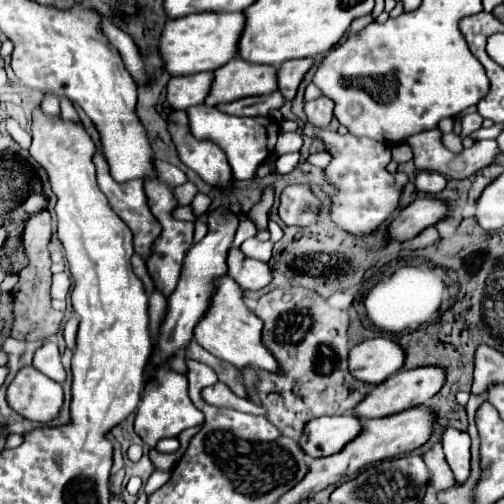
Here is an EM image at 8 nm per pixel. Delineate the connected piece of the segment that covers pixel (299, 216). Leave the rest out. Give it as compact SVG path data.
M290 185L280 195L278 215L286 225L312 225L318 217L318 199L306 185Z

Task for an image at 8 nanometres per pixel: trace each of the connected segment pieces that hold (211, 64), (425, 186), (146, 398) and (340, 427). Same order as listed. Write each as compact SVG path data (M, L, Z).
M192 13L170 19L162 35L162 59L172 75L216 71L238 55L238 41L244 29L244 13Z
M420 171L418 177L416 177L416 187L422 193L438 195L446 187L446 177L442 177L438 173L432 173L432 171Z
M156 369L156 375L152 381L144 385L144 395L140 401L140 407L136 411L136 423L134 431L136 435L150 447L154 449L160 439L166 437L178 437L184 429L202 425L204 415L194 407L194 403L188 397L188 379L186 375L174 373L172 369Z
M358 415L318 417L306 425L306 433L300 439L300 447L306 455L318 459L340 453L346 443L354 441L362 433L362 419Z

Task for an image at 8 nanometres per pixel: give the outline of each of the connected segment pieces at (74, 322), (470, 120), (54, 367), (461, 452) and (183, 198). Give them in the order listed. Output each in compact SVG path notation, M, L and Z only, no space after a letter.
M74 315L66 321L66 327L64 327L64 339L66 339L68 349L74 349L76 345L76 331L78 331L78 317Z
M478 112L467 114L461 118L461 135L460 137L466 138L472 132L478 130L483 123L484 119L479 115Z
M44 341L44 345L36 351L34 367L56 383L66 381L66 371L60 363L60 353L58 353L58 347L56 347L54 341Z
M452 427L444 431L442 447L446 453L446 461L458 483L464 483L470 477L470 437L468 433L460 433Z
M186 181L184 185L180 185L180 187L174 189L174 195L176 195L176 199L178 199L180 205L190 205L196 193L198 193L198 189L196 189L196 185L190 183L190 181Z

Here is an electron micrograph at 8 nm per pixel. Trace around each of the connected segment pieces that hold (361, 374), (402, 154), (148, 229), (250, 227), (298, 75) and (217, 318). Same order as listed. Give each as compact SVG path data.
M374 337L358 343L350 349L350 373L360 381L378 385L404 365L404 349L388 339Z
M406 141L400 143L400 145L394 145L394 147L392 147L392 157L394 157L394 161L398 161L398 163L406 163L406 161L412 159L412 147L410 147Z
M102 153L94 155L94 163L96 163L96 169L98 169L98 185L100 185L102 193L108 197L108 203L116 211L116 215L132 229L132 233L134 233L134 251L138 255L142 255L142 259L146 259L150 255L150 245L154 243L154 239L158 237L162 227L158 225L158 219L150 213L150 209L146 205L146 195L144 195L144 189L142 189L142 181L128 181L128 183L122 183L122 185L112 181L112 177L108 173L106 159L102 157Z
M246 217L246 219L240 221L240 225L238 225L238 231L236 231L236 237L234 237L232 247L240 247L242 241L246 241L246 239L250 239L250 237L254 237L254 235L256 235L256 225L254 225L254 221L250 221L250 219Z
M290 59L284 61L278 69L278 91L292 101L296 97L298 85L302 83L304 75L308 73L308 69L314 65L314 59Z
M226 276L220 278L220 285L216 289L214 301L210 305L210 313L206 313L206 317L198 323L198 329L194 329L194 333L196 333L196 341L206 351L210 351L212 355L216 355L222 361L232 363L238 369L252 365L262 371L282 373L276 357L262 343L262 327L264 327L264 321L260 317L256 317L244 305L244 293L240 286L232 278Z

